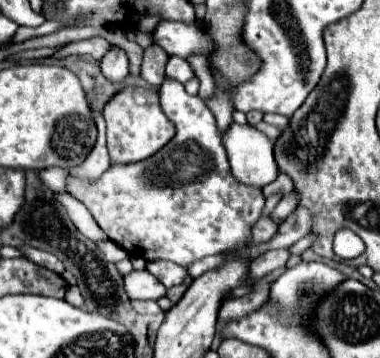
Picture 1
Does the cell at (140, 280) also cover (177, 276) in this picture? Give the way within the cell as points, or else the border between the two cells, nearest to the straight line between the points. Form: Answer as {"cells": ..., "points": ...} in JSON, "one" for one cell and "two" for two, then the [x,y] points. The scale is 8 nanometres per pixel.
{"cells":"two","points":[[146,268],[148,268],[148,271],[151,271],[164,284],[164,287],[166,287],[167,290]]}

